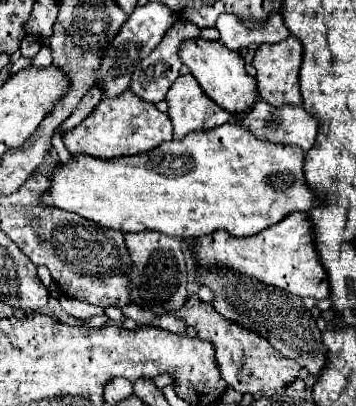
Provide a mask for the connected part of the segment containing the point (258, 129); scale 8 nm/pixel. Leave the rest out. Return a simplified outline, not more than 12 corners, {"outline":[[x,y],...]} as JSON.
{"outline":[[262,100],[242,118],[260,140],[308,152],[318,122],[304,108]]}

